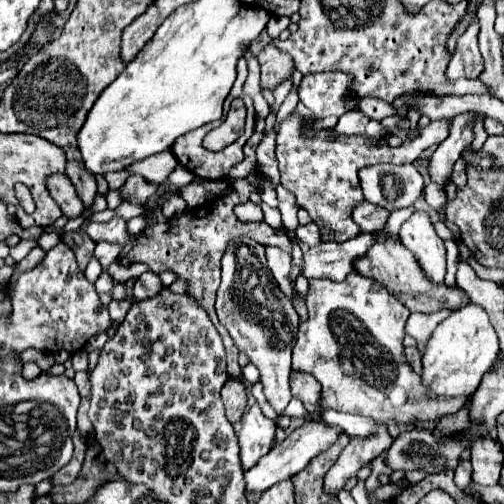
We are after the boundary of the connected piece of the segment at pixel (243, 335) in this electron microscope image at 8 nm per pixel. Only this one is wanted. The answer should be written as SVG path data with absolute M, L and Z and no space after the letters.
M252 239L228 243L222 255L222 283L216 295L216 313L238 349L246 351L250 361L260 369L264 395L276 413L282 413L292 399L288 379L300 317L292 301L280 291L272 273L266 269L264 247L260 243Z

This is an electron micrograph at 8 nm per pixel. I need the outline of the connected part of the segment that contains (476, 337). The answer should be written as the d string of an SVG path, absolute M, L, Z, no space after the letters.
M466 305L444 319L430 335L422 353L422 383L428 387L426 397L468 397L474 395L484 373L492 367L498 355L498 335L488 319L488 313L478 305Z

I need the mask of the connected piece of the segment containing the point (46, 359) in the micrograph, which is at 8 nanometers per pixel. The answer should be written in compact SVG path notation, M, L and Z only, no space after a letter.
M27 349L20 354L22 364L34 362L39 365L42 372L47 372L49 368L55 364L55 359L52 353L47 351L38 351L35 349Z

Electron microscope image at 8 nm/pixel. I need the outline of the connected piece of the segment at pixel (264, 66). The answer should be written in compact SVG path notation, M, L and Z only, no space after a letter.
M272 43L266 45L258 53L258 63L260 63L260 71L262 71L262 87L268 87L268 89L274 89L278 83L288 79L294 69L288 53L278 51Z

